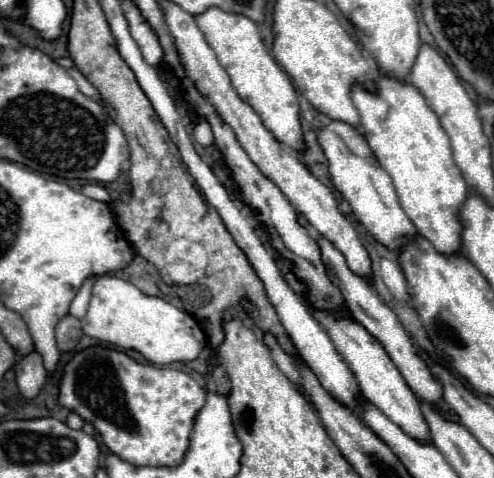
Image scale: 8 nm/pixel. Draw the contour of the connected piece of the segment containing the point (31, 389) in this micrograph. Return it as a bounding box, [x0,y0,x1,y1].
[14,351,48,397]

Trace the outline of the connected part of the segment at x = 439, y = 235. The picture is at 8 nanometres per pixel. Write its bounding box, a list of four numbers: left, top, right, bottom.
[352,75,468,255]

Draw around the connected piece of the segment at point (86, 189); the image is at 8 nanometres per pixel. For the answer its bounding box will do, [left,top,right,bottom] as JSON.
[82,183,110,203]

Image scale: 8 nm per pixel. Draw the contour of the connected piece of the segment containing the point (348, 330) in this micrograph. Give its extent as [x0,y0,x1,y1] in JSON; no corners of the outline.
[314,313,432,443]

